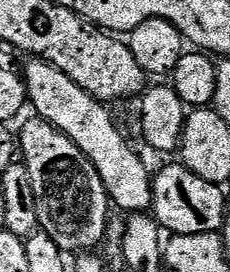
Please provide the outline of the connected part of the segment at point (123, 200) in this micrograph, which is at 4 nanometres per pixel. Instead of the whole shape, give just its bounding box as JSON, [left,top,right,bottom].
[25,59,153,214]

